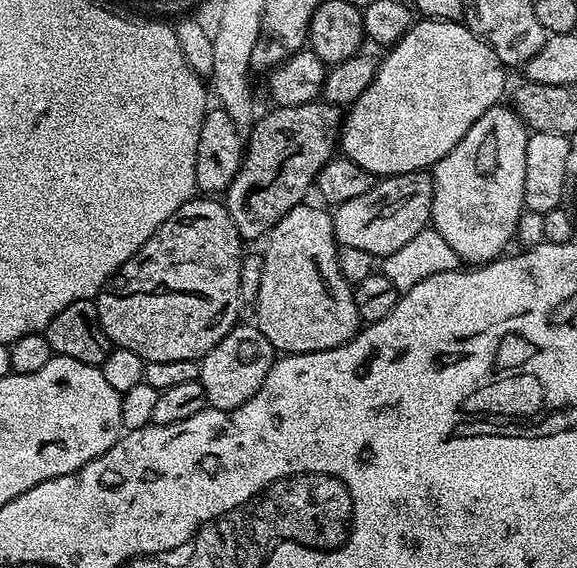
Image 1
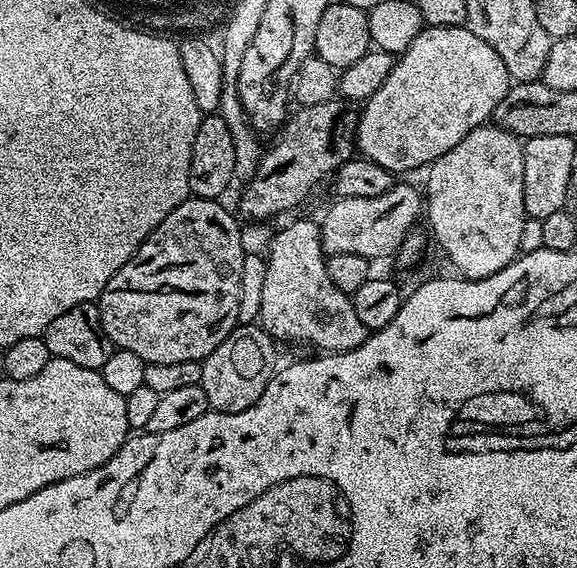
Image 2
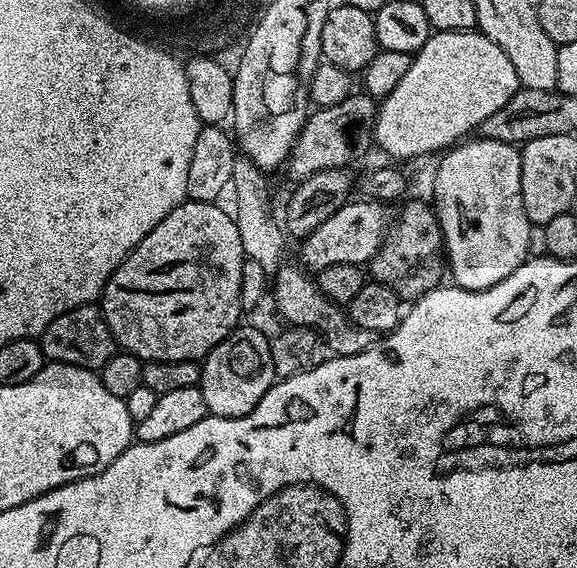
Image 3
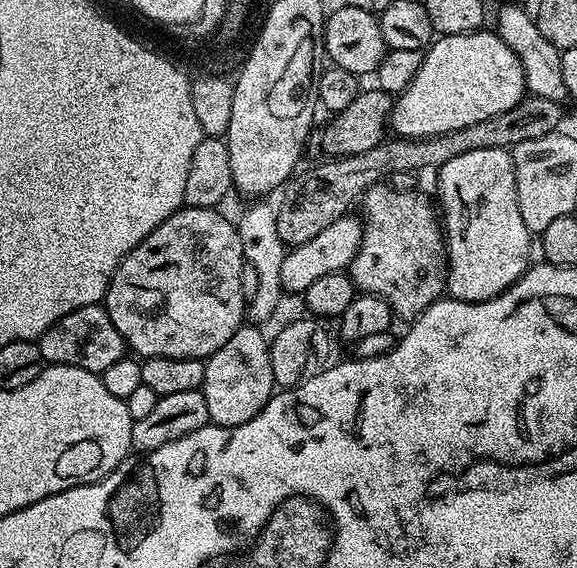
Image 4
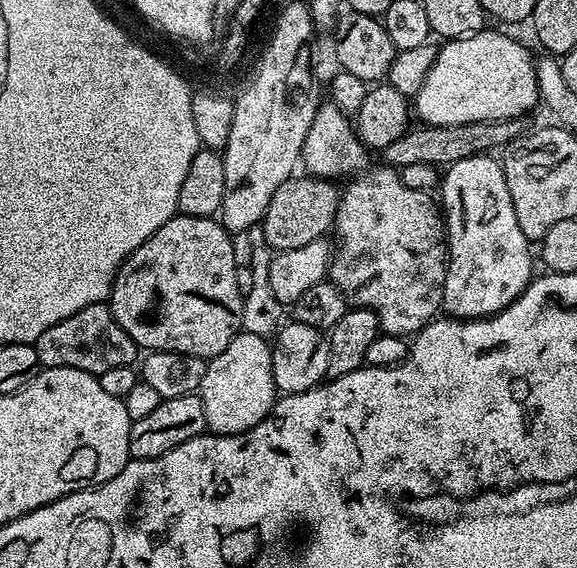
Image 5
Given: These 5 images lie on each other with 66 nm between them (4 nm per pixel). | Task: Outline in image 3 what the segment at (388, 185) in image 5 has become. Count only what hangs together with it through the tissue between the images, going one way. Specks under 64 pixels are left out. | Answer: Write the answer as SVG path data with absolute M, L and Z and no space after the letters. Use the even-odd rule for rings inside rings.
M412 200L401 210L397 220L395 217L383 246L370 262L370 276L375 283L390 286L404 302L415 302L430 290L441 287L443 280L440 279L446 276L444 231L431 203Z

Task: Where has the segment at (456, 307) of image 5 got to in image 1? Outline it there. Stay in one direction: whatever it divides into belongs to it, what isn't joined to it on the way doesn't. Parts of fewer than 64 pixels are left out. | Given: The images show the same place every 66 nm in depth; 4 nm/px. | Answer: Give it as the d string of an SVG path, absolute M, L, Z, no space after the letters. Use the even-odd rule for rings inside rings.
M511 107L491 108L466 130L458 146L431 169L430 224L446 242L450 242L461 261L472 266L487 264L489 260L497 259L511 242L520 224L520 215L526 212L524 183L529 135L528 125Z

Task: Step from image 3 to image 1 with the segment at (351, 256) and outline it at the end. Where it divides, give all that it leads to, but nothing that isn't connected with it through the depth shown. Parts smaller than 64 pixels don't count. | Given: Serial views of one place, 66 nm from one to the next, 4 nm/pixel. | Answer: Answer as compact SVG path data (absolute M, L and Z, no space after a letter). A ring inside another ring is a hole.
M427 171L407 172L377 179L366 194L361 194L359 198L350 198L350 202L335 205L331 218L332 229L339 247L355 246L358 250L366 250L373 258L383 258L394 254L394 250L402 250L402 246L406 246L406 242L410 242L414 234L429 227L432 219L431 175Z

